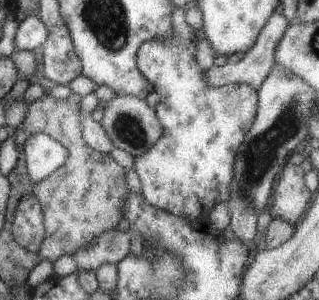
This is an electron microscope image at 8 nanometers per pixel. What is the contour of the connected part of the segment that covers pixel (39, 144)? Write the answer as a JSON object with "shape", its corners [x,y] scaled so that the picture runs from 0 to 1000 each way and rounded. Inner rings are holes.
{"shape":[[[94,450],[75,477],[82,567],[97,610],[141,597],[207,533],[210,510],[163,450]]]}

